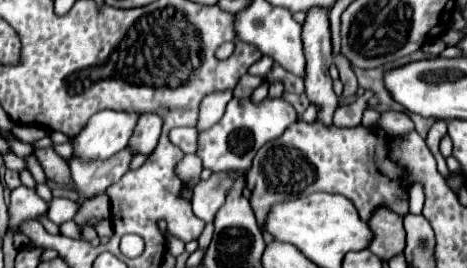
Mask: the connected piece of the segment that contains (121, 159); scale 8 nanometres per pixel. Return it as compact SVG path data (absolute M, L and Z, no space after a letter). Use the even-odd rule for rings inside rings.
M129 146L105 160L83 160L79 156L71 156L69 166L73 168L71 172L77 190L81 192L81 184L93 184L87 194L101 194L109 184L119 182L119 178L129 170L133 156L135 154Z

